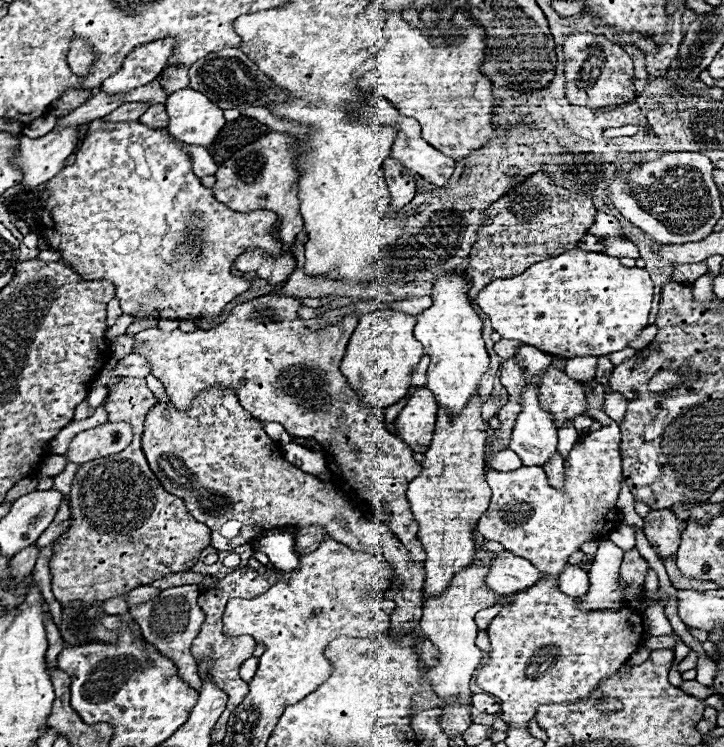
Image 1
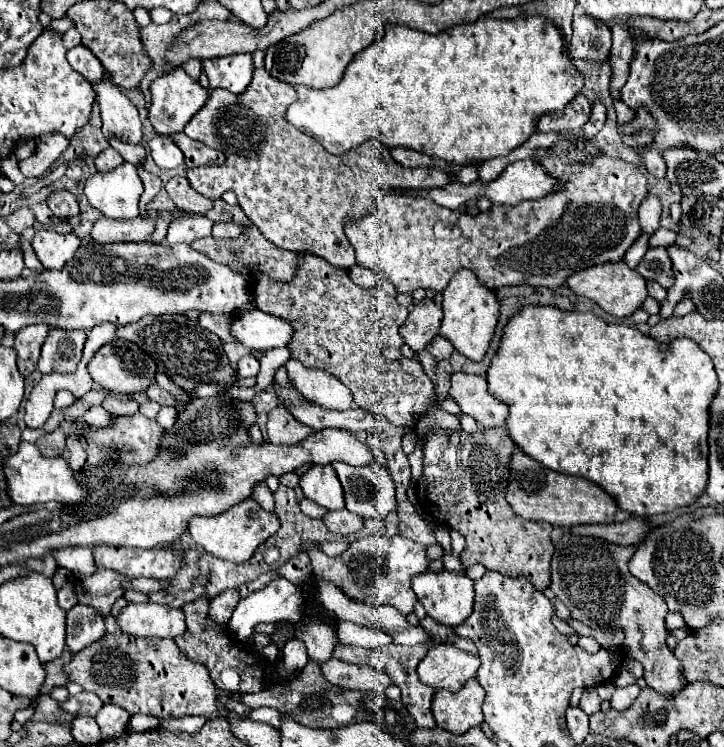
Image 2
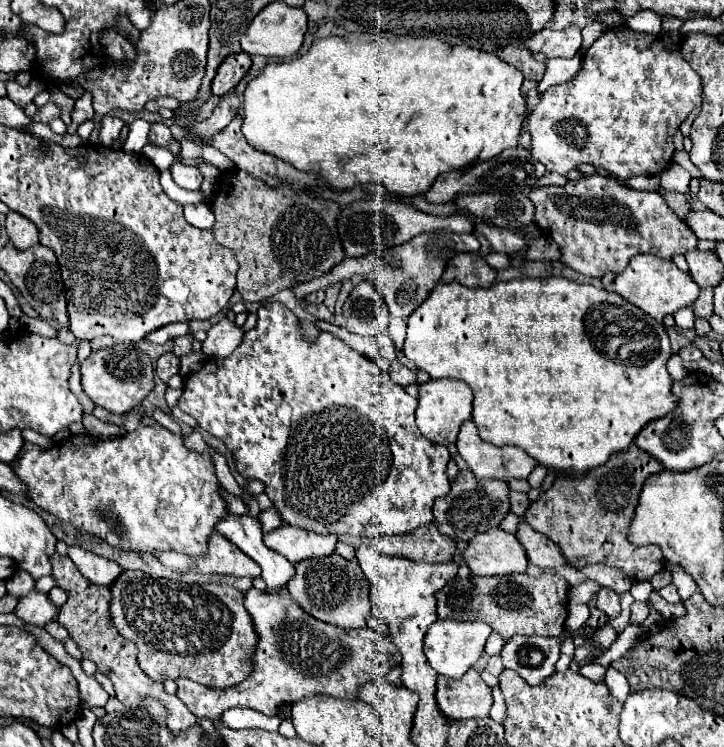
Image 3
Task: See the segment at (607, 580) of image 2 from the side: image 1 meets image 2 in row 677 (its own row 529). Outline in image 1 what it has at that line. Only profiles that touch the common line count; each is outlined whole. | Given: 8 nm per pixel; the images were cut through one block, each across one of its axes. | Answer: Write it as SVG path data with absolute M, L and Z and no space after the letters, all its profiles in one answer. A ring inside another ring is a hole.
M652 510L644 518L644 534L660 558L676 554L684 528L686 522L678 520L670 510Z

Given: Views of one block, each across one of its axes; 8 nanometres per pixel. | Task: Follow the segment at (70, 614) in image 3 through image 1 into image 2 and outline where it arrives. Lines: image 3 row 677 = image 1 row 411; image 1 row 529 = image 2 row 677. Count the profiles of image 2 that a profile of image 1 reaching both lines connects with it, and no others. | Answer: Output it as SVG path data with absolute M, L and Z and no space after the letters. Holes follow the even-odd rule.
M122 632L106 634L104 640L96 640L96 644L90 644L88 648L84 648L84 652L76 652L72 660L64 666L64 672L68 674L68 680L78 682L88 692L98 694L104 704L122 706L132 714L140 712L158 718L186 714L204 716L222 708L216 700L216 688L208 676L208 670L200 662L194 662L188 656L184 656L176 642L168 638L134 638Z

